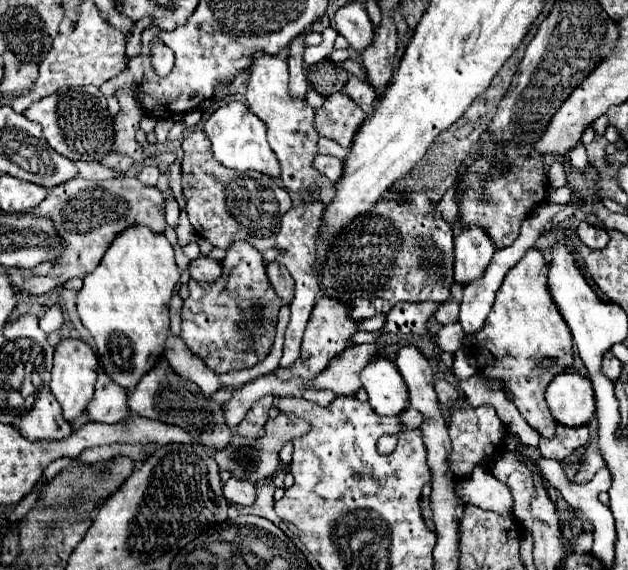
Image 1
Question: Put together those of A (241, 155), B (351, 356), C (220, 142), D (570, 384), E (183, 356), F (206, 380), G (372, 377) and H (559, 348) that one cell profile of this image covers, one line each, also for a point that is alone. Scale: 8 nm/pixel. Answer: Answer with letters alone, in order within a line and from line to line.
A C
B
D
E F
G
H

